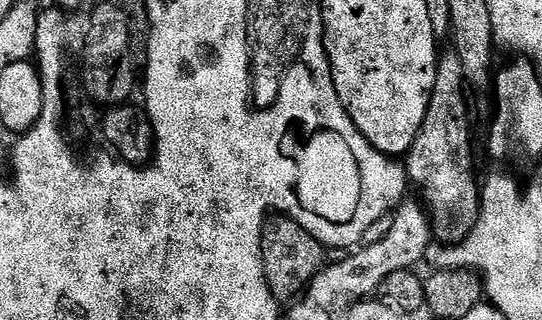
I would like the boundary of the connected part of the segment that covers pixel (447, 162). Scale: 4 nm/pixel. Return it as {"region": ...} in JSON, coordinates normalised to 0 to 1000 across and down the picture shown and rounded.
{"region":[[[838,156],[819,159],[810,178],[806,244],[799,256],[799,294],[792,306],[792,344],[784,344],[784,381],[762,444],[758,472],[747,491],[751,559],[780,597],[777,625],[792,653],[795,719],[812,766],[849,763],[873,719],[884,678],[887,575],[876,566],[876,475],[869,466],[869,363],[862,353],[863,266],[858,259],[858,219],[851,181]]]}

